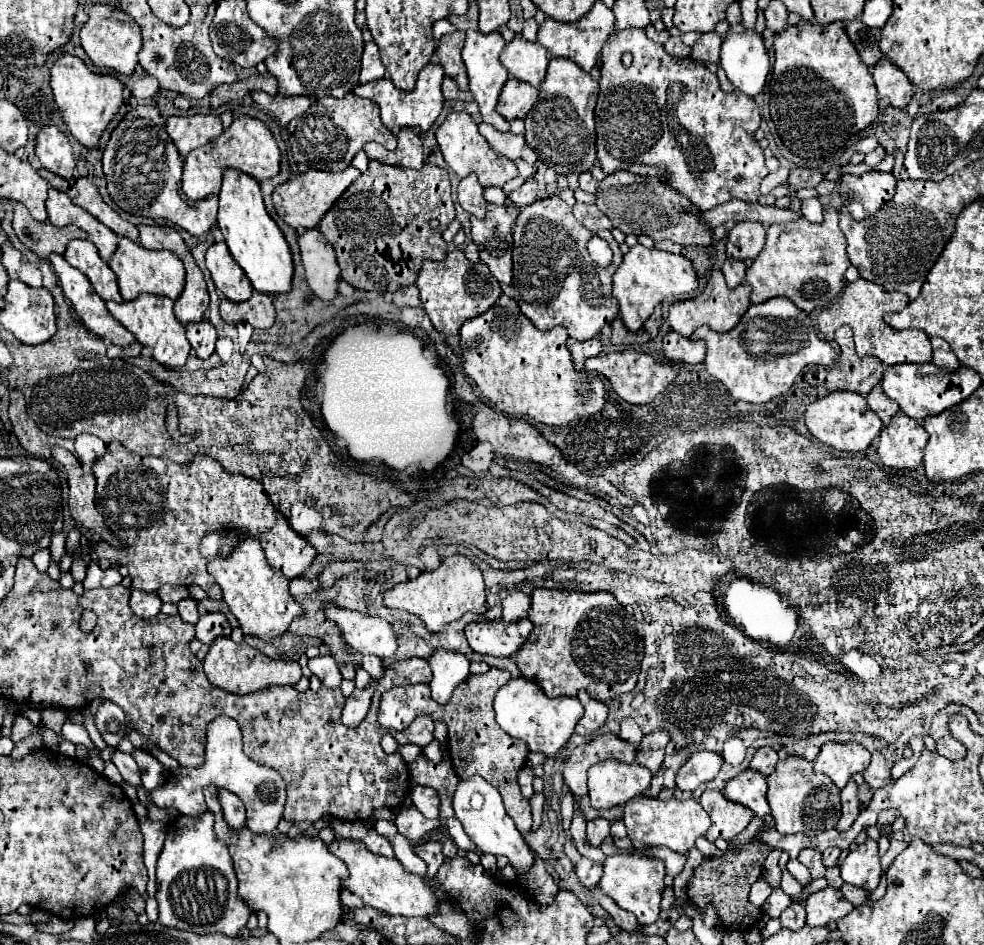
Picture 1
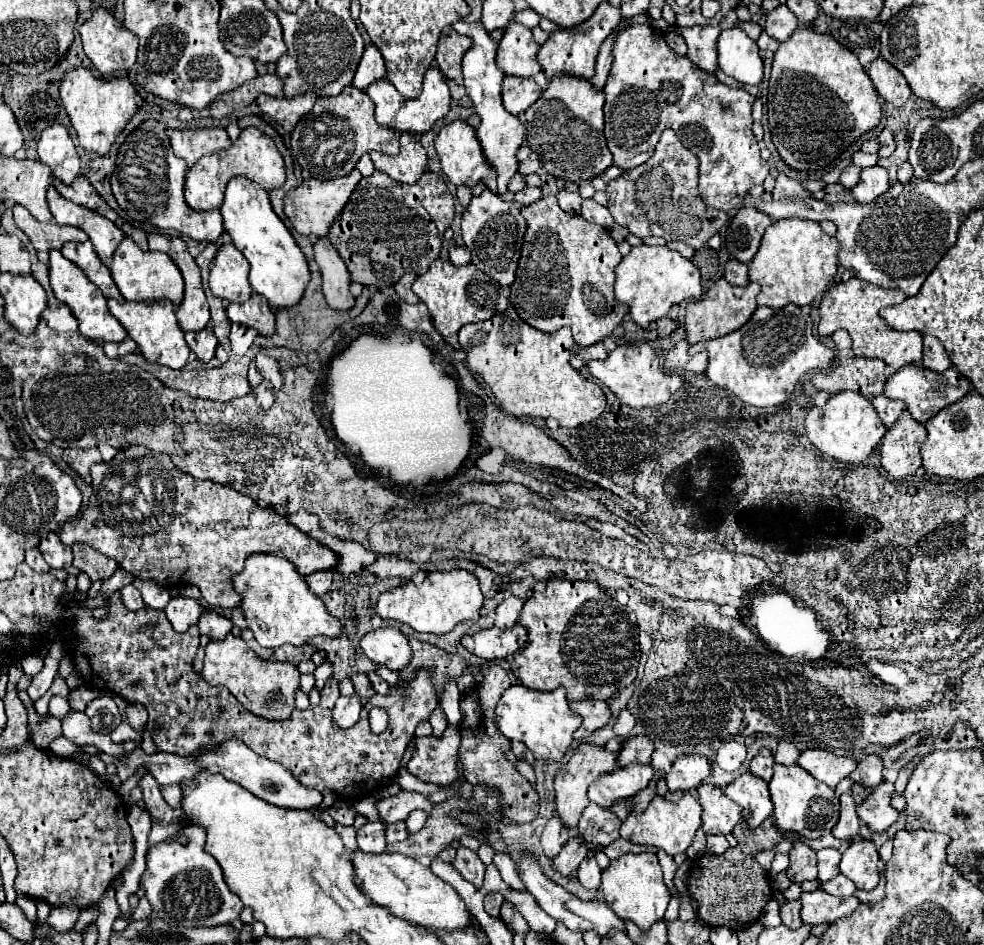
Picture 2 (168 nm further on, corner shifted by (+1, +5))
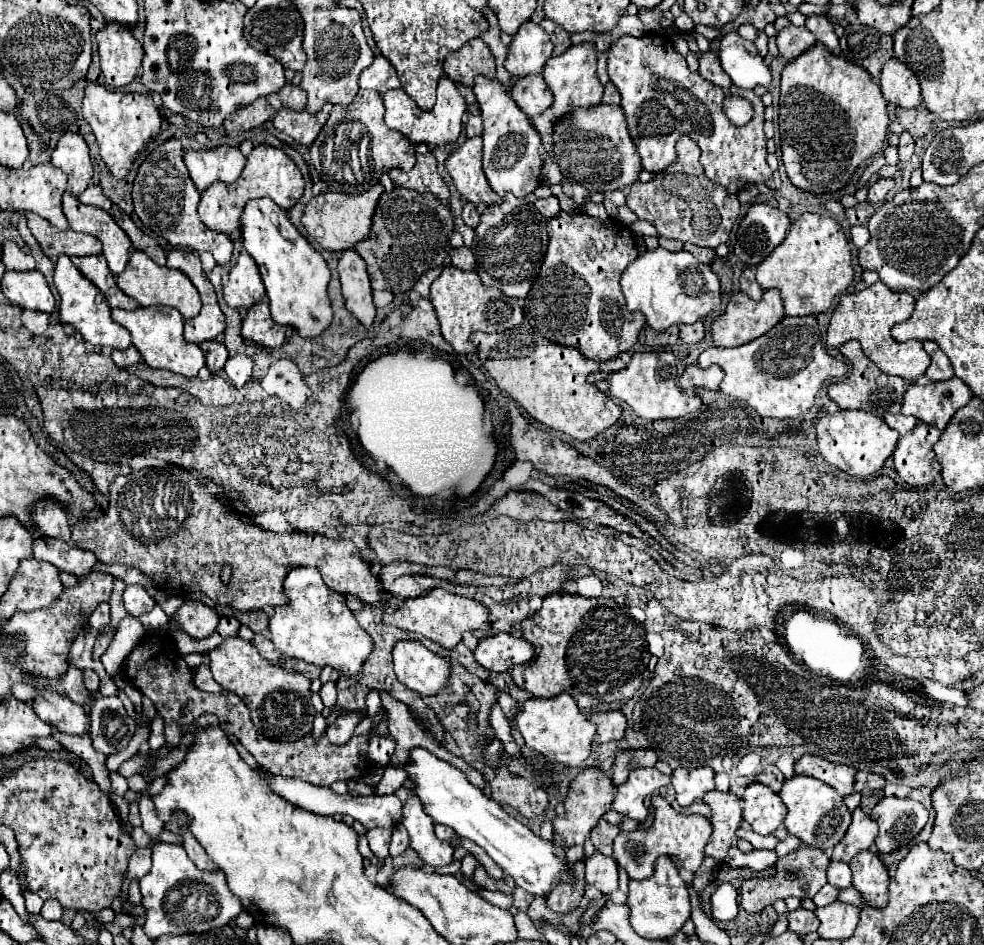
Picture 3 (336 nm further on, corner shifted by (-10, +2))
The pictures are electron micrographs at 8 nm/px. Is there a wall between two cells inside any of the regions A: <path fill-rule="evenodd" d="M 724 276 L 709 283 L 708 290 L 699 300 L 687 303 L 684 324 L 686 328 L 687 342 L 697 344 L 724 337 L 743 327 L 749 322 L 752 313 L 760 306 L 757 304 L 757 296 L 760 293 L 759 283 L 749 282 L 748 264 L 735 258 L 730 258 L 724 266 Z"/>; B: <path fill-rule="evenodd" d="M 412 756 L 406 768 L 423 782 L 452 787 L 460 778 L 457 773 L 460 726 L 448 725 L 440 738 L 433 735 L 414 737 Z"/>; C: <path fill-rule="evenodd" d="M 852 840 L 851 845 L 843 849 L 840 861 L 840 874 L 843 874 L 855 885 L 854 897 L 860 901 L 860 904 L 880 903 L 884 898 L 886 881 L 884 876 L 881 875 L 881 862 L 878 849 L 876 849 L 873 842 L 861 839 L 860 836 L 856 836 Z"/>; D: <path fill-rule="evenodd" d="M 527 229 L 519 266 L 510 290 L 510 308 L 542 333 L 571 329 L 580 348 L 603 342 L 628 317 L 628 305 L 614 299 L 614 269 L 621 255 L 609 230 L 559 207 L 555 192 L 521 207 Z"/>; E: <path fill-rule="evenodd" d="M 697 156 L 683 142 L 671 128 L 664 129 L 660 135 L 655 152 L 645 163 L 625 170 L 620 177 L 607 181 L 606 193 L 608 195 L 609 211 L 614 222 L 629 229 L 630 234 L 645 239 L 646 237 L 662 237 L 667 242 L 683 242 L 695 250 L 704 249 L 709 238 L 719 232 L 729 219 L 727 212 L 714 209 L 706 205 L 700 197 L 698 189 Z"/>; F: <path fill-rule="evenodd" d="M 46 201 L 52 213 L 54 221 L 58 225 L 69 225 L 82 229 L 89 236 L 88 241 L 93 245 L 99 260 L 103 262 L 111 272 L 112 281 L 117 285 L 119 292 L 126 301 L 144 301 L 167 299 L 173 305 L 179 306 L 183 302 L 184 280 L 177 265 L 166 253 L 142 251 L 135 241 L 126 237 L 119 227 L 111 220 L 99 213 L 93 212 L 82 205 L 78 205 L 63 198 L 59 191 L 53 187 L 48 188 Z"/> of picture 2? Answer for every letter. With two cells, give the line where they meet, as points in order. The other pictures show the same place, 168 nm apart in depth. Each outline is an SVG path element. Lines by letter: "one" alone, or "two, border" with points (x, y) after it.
A: two, border (724, 276), (733, 285), (750, 284)
B: one
C: two, border (881, 875), (875, 888), (856, 890)
D: one
E: one
F: two, border (124, 236), (114, 250), (108, 266)

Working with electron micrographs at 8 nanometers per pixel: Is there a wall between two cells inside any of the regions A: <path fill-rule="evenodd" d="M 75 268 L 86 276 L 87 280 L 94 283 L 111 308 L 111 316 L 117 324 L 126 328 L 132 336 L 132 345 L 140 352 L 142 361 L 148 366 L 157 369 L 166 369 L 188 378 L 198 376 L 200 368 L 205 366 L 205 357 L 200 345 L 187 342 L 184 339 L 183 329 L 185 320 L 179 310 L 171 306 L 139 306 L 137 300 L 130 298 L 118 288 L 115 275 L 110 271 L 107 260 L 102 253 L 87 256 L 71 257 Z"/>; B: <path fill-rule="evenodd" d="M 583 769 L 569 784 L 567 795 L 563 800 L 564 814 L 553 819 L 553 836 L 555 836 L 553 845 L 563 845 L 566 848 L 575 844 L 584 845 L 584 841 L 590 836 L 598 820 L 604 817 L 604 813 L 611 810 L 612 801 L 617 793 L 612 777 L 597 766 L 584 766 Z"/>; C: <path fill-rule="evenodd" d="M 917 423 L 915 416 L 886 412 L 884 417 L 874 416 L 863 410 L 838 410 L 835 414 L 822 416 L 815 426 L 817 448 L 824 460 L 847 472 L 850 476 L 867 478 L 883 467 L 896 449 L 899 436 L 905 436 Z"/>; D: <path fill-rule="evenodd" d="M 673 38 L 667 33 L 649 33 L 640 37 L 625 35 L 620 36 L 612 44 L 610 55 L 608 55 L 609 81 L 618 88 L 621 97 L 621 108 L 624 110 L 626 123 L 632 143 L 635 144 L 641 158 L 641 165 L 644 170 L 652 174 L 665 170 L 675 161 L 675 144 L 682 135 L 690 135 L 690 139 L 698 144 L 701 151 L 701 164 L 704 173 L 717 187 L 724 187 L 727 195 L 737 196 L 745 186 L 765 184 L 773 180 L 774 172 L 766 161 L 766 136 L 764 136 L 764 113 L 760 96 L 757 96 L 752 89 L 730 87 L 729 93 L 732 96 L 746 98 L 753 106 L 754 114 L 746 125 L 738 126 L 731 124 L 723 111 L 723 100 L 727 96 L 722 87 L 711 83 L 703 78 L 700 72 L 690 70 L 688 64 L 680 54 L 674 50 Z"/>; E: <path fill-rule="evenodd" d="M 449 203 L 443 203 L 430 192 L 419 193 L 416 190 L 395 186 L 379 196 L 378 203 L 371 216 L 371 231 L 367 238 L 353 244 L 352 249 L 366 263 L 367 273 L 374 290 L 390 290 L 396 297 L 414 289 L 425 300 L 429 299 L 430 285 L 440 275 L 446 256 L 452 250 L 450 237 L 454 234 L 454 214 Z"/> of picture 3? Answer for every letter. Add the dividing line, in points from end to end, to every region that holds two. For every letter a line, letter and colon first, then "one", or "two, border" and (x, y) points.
A: two, border (139, 306), (133, 309), (123, 309), (121, 307), (113, 307), (111, 309)
B: one
C: two, border (883, 417), (891, 427), (901, 435)
D: one
E: two, border (439, 268), (427, 270), (413, 284), (413, 288)

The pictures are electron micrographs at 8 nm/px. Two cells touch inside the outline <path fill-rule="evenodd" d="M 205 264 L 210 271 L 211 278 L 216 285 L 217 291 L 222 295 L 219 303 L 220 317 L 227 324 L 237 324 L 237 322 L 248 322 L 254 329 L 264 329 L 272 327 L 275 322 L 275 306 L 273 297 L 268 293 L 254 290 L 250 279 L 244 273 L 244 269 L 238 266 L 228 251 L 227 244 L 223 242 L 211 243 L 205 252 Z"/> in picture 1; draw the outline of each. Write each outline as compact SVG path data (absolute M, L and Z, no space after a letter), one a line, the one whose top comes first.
M224 241L211 243L205 252L205 264L217 291L231 302L244 302L255 292L244 269L232 258Z
M257 292L244 302L231 302L226 297L221 297L219 303L220 317L227 324L237 324L237 322L248 322L254 329L264 329L272 327L275 322L275 306L273 297L268 293Z

